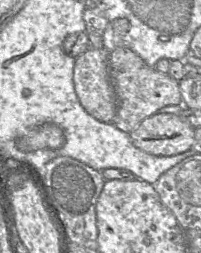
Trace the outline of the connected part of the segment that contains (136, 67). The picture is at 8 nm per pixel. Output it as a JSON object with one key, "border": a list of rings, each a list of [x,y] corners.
{"border":[[[117,47],[109,52],[109,76],[117,97],[117,111],[112,124],[130,134],[148,117],[166,106],[181,105],[179,81],[168,73],[160,73],[127,47]]]}

